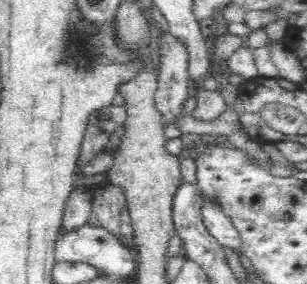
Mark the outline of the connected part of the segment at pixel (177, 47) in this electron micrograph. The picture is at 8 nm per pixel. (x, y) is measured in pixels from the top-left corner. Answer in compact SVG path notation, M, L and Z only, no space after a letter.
M170 33L160 36L161 41L161 67L159 69L158 78L158 89L155 95L155 104L157 110L162 114L162 118L166 124L178 123L184 115L188 115L188 112L184 112L184 103L188 101L188 98L194 95L195 82L192 81L191 73L189 72L189 57L185 46Z

